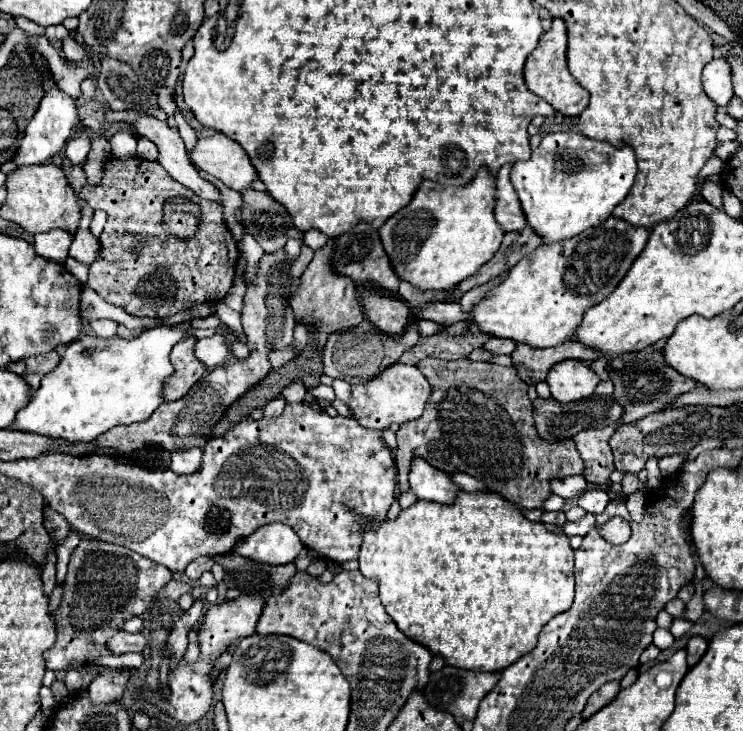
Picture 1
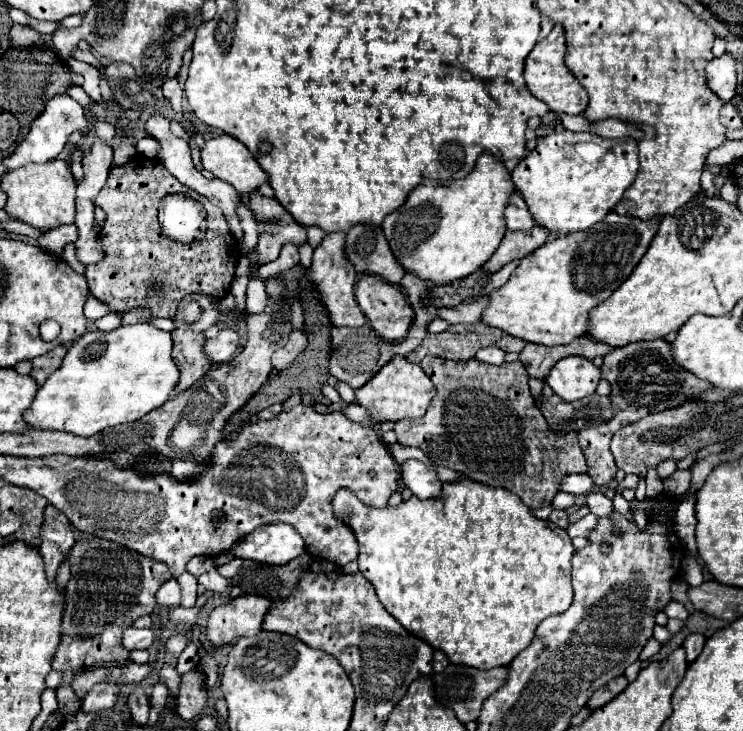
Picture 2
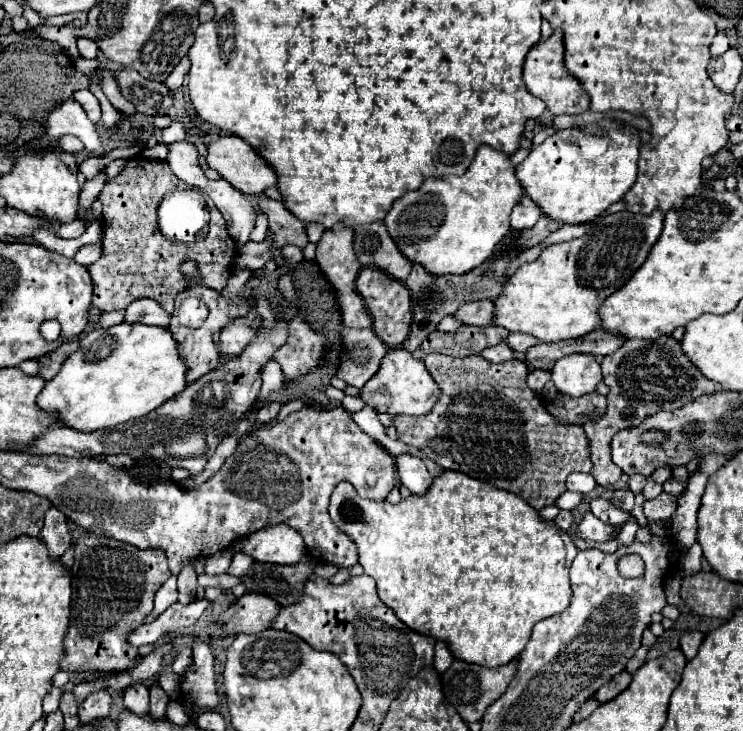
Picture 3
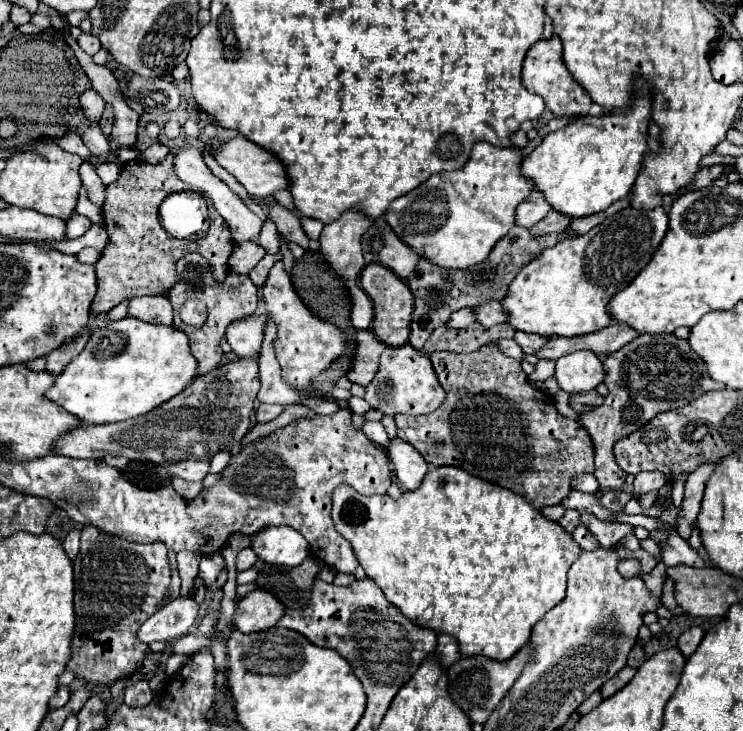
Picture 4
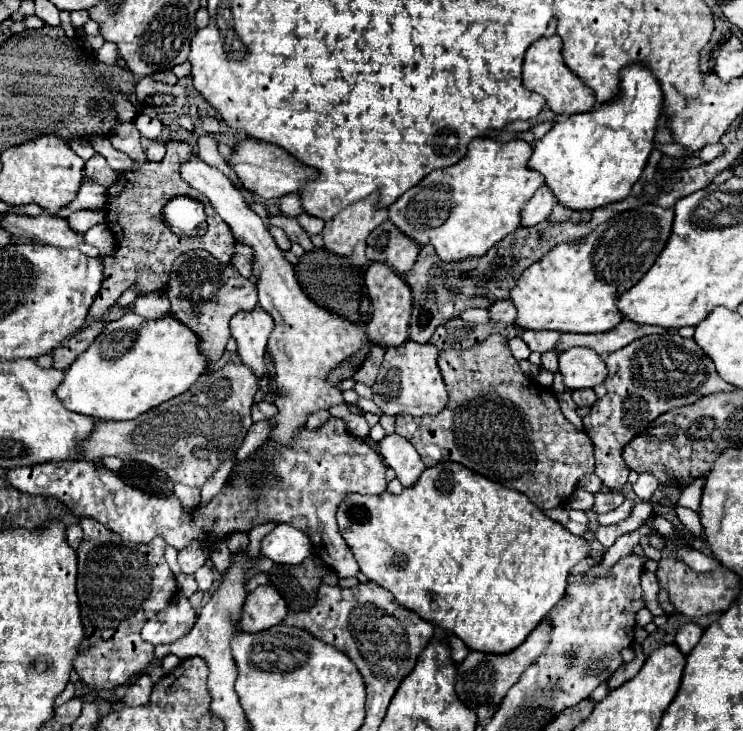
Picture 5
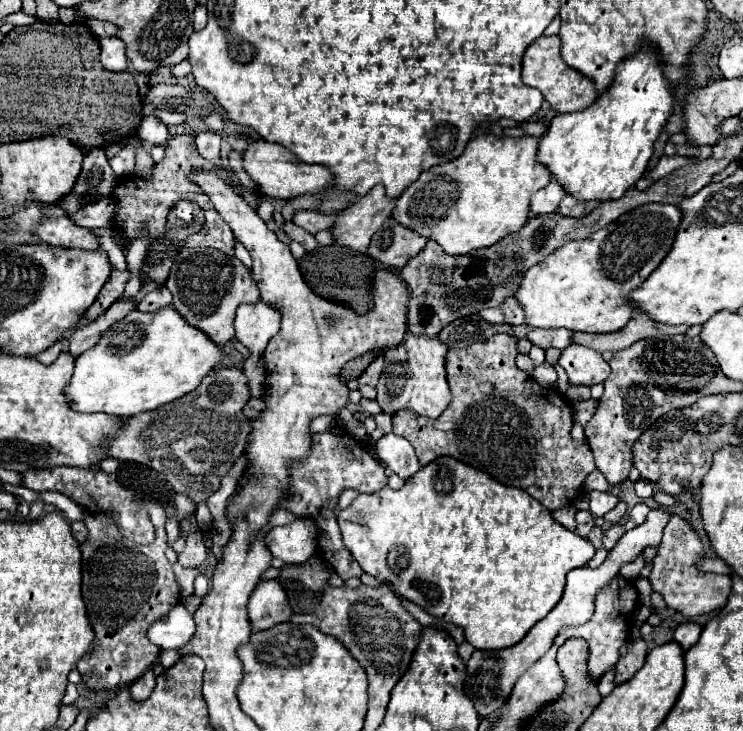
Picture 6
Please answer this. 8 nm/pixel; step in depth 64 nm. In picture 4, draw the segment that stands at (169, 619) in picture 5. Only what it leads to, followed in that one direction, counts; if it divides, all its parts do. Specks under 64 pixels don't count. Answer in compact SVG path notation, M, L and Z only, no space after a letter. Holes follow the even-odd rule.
M178 596L140 626L138 638L144 644L152 644L156 640L174 640L190 632L190 628L196 624L198 612L200 606L192 598Z

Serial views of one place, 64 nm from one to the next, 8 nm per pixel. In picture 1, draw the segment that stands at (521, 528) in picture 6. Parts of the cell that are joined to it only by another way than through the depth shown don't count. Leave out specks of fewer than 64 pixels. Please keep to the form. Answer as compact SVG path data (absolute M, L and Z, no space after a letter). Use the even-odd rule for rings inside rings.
M460 490L460 494L456 496L456 500L452 504L416 500L410 508L400 510L396 520L364 518L362 522L364 522L362 548L360 548L360 558L358 558L362 576L378 582L380 600L382 600L386 612L398 624L398 628L408 638L412 638L420 644L426 644L432 654L444 656L446 664L450 664L450 666L458 666L464 670L482 670L482 672L508 668L510 664L514 664L514 660L518 660L520 656L524 656L526 652L530 652L536 646L536 636L538 636L540 628L552 616L566 612L573 604L575 596L574 572L572 572L574 550L570 546L568 536L562 532L562 538L560 538L560 530L558 528L554 530L554 526L550 528L544 522L530 522L510 500L506 500L498 492L464 492L464 490Z

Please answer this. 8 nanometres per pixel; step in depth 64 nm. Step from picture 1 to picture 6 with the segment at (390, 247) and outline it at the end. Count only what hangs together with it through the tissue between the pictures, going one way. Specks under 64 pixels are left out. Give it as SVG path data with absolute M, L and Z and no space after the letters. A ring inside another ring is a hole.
M494 134L476 136L466 144L464 152L458 158L424 170L420 178L402 192L392 216L406 228L412 228L414 232L430 240L436 240L448 254L468 254L472 250L492 246L506 234L516 232L528 222L532 194L552 180L550 170L536 158L538 144L540 138L528 134L520 138L496 138Z

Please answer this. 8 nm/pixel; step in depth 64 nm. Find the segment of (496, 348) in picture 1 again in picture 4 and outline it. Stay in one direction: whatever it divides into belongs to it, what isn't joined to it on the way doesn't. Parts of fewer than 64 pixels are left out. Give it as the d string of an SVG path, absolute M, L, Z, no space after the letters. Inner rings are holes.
M516 332L514 340L522 346L522 350L524 350L526 354L538 352L538 350L544 348L546 342L548 342L548 338L544 338L544 336L538 336L538 334L524 334L524 332Z

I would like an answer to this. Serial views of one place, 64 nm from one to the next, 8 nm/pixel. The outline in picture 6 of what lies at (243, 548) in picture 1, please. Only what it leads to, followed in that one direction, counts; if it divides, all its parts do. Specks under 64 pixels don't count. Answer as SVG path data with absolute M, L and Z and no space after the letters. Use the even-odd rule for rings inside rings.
M300 518L286 526L276 526L266 536L266 546L272 556L284 560L286 564L306 562L318 540L318 526L312 518Z

